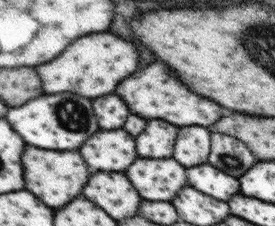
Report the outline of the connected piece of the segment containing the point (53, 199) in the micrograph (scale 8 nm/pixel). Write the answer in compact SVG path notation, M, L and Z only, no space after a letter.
M25 146L25 190L37 194L41 202L53 208L61 208L73 198L81 196L81 188L89 180L89 170L79 152L59 152L41 150L35 146Z

